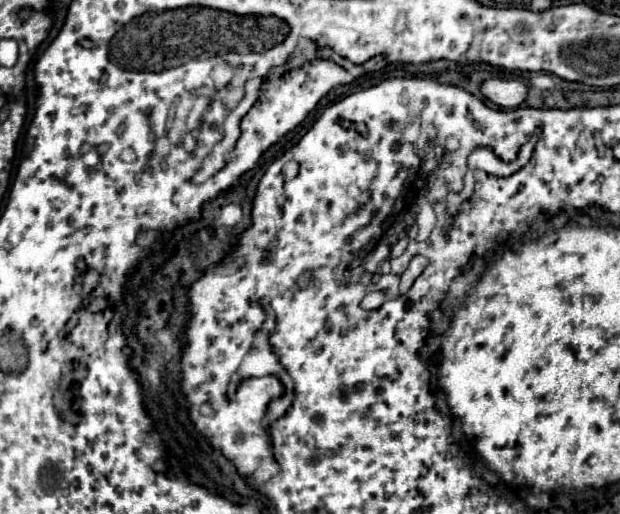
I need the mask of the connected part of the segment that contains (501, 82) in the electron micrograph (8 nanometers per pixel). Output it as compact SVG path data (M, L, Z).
M489 79L481 85L481 93L501 109L517 109L527 97L527 87L515 79Z

